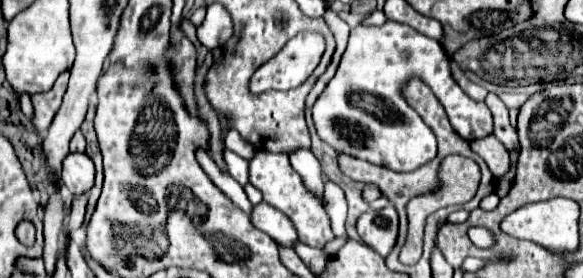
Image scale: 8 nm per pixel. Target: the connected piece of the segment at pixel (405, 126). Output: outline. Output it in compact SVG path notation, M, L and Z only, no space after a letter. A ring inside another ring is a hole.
M387 21L381 27L359 25L351 29L339 69L313 105L317 135L337 153L353 155L391 171L413 171L429 163L437 155L435 133L403 97L403 87L413 77L433 89L447 111L451 127L461 133L461 137L473 141L493 133L489 107L467 97L453 81L449 55L443 45L405 23Z

